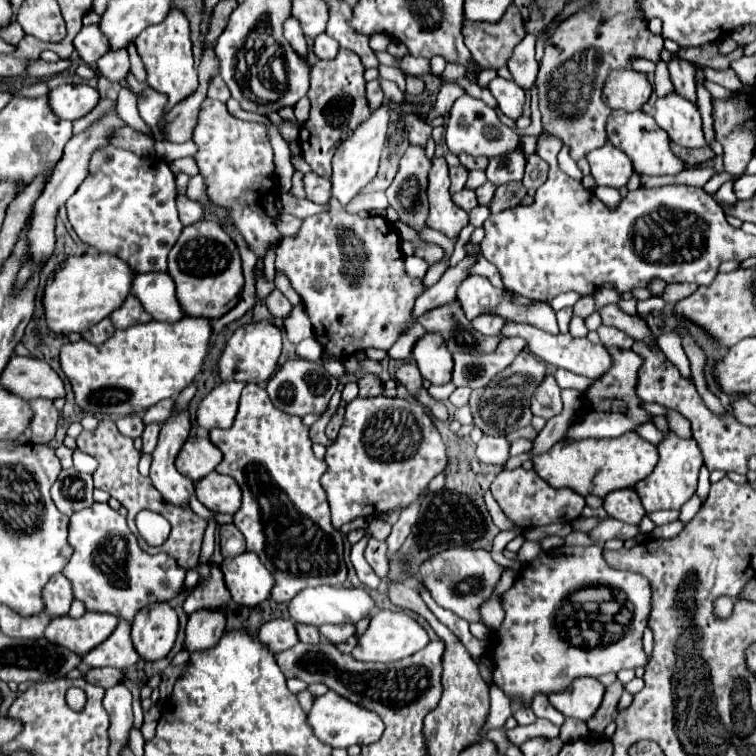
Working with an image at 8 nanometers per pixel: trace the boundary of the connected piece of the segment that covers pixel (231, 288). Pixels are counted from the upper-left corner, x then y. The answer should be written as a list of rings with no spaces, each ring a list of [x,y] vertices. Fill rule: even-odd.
[[[198,220],[182,230],[168,256],[168,272],[176,284],[178,302],[186,316],[224,316],[238,304],[244,286],[240,254],[234,240],[230,240],[230,236],[210,220]]]

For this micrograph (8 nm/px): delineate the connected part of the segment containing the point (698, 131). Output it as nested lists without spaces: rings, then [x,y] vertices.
[[[676,92],[658,98],[654,104],[654,120],[656,124],[666,130],[670,140],[684,148],[702,148],[706,146],[704,134],[702,134],[702,120],[698,108],[678,96]]]

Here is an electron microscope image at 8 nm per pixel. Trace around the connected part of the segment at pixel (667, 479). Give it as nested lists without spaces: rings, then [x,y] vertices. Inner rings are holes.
[[[672,430],[664,434],[664,440],[658,444],[658,454],[660,460],[656,468],[652,470],[646,480],[640,480],[634,490],[638,492],[642,506],[646,512],[656,512],[656,510],[680,510],[686,500],[696,492],[696,482],[698,482],[698,470],[702,466],[702,454],[698,444],[688,438],[678,438]]]

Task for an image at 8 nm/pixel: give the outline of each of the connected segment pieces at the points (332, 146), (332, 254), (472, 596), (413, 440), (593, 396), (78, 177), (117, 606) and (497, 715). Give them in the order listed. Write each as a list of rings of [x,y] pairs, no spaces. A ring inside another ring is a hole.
[[[340,48],[338,56],[332,60],[318,60],[310,70],[310,118],[300,128],[300,148],[304,160],[312,166],[312,170],[322,176],[330,178],[332,174],[332,156],[340,140],[350,136],[354,128],[370,116],[370,106],[366,100],[366,80],[364,80],[364,66],[352,50]]]
[[[336,198],[330,200],[330,212],[306,218],[298,230],[298,236],[284,238],[280,242],[276,250],[276,270],[284,272],[290,278],[292,288],[302,296],[304,308],[314,328],[314,338],[324,350],[322,366],[334,378],[346,376],[344,360],[352,354],[368,348],[388,350],[402,330],[412,322],[414,300],[422,292],[422,282],[408,278],[404,272],[404,258],[394,226],[382,216],[358,218],[346,214]]]
[[[450,548],[432,558],[428,558],[420,568],[418,574],[422,576],[426,588],[430,590],[432,598],[446,610],[452,610],[456,616],[464,618],[466,622],[482,622],[480,606],[490,600],[494,594],[496,582],[500,580],[504,566],[496,564],[486,550],[470,550],[470,548]]]
[[[374,396],[374,398],[354,398],[350,404],[346,404],[344,424],[340,428],[340,434],[332,446],[326,448],[326,464],[328,470],[322,476],[322,486],[326,488],[330,512],[332,512],[332,526],[340,530],[342,524],[352,522],[354,518],[376,518],[384,512],[390,512],[394,508],[406,508],[410,502],[418,498],[422,490],[426,490],[428,482],[438,476],[448,458],[446,448],[440,440],[440,434],[418,402],[402,400],[402,398],[388,398],[388,396]]]
[[[608,348],[608,350],[614,358],[614,364],[610,372],[602,376],[600,380],[596,380],[590,392],[584,396],[582,410],[578,414],[578,420],[568,430],[568,438],[578,438],[578,440],[592,438],[592,436],[594,438],[616,438],[616,436],[622,436],[624,432],[634,430],[638,424],[650,420],[650,414],[640,410],[642,400],[634,392],[636,374],[642,364],[642,358],[632,350],[618,350],[618,348]]]
[[[112,112],[112,114],[104,116],[100,122],[92,124],[86,132],[82,132],[82,134],[78,134],[78,136],[72,136],[72,140],[66,144],[64,156],[60,158],[58,166],[54,168],[54,174],[52,174],[50,182],[46,184],[42,196],[40,196],[40,198],[36,200],[36,204],[34,204],[34,214],[32,214],[32,218],[30,218],[30,227],[28,226],[29,229],[27,232],[31,260],[23,265],[17,275],[15,282],[17,289],[21,288],[38,267],[47,263],[50,256],[54,254],[54,250],[56,250],[56,234],[54,234],[54,230],[56,230],[58,210],[66,204],[66,200],[76,192],[76,188],[78,188],[78,186],[82,184],[82,180],[88,176],[88,160],[90,160],[92,152],[94,152],[96,148],[100,148],[100,146],[106,146],[106,144],[108,144],[108,142],[106,142],[108,134],[110,134],[114,128],[118,128],[118,126],[124,126],[124,122],[116,116],[116,112]]]
[[[94,502],[92,506],[84,508],[82,512],[74,512],[74,516],[70,516],[68,542],[74,548],[74,556],[70,558],[70,562],[66,564],[66,568],[62,572],[72,582],[74,596],[78,600],[82,600],[86,604],[86,608],[92,612],[108,612],[118,618],[132,620],[134,614],[140,608],[144,608],[146,604],[168,602],[170,598],[178,596],[182,590],[186,570],[172,556],[166,556],[166,554],[150,556],[150,554],[142,552],[136,536],[130,532],[130,528],[126,524],[126,518],[120,516],[120,512],[110,508],[108,504]]]
[[[492,680],[488,686],[490,686],[490,714],[481,729],[482,736],[485,736],[490,728],[502,728],[506,718],[510,716],[510,698],[498,686],[494,686]]]

